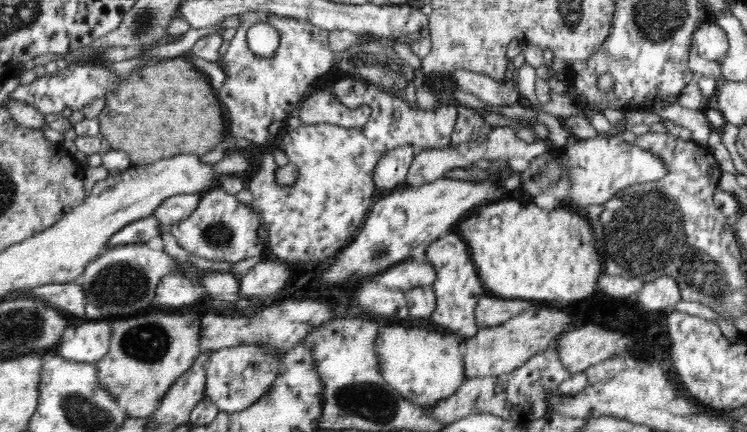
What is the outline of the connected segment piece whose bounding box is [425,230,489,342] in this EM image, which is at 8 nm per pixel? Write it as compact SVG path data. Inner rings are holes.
M456 230L442 238L432 241L426 248L428 264L434 267L436 278L433 289L436 293L436 310L430 314L430 320L438 326L450 329L463 342L478 334L475 310L478 300L489 294L483 286L476 267L469 257L469 245L460 237Z

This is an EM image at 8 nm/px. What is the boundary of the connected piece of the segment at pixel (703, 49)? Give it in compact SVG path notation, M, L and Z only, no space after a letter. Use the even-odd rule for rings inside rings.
M702 22L693 32L696 49L704 59L720 61L726 56L729 48L726 31L714 22Z

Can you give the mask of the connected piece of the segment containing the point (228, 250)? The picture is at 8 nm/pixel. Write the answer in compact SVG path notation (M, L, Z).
M222 188L210 189L202 194L194 212L180 222L168 227L178 244L198 258L240 262L252 256L262 255L264 238L258 232L261 216L252 206L242 204L234 195Z

